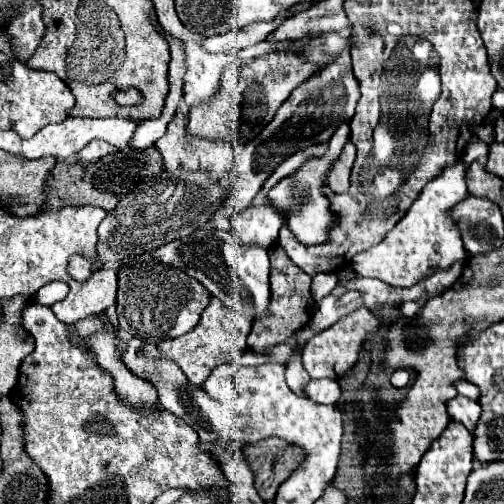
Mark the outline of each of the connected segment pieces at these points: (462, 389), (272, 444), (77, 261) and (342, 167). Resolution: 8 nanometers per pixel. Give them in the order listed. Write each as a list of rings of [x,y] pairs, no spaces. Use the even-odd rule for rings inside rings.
[[[456,380],[456,382],[454,382],[454,388],[456,388],[456,392],[458,392],[460,396],[478,400],[478,394],[480,394],[480,392],[478,392],[476,386],[472,386],[470,382],[466,382],[466,380]]]
[[[264,438],[258,444],[248,444],[244,454],[256,470],[256,490],[266,502],[274,500],[278,486],[288,480],[292,472],[304,462],[304,450],[296,444],[284,442],[282,438]],[[260,470],[262,474],[258,474]]]
[[[78,256],[72,258],[72,262],[70,262],[70,276],[72,276],[74,280],[84,282],[84,280],[90,278],[92,272],[94,272],[94,270],[92,270],[92,264],[90,264],[86,258],[78,258]]]
[[[346,142],[340,158],[334,162],[332,170],[328,172],[328,182],[326,186],[332,192],[344,192],[350,186],[350,170],[356,160],[356,146],[352,142]]]

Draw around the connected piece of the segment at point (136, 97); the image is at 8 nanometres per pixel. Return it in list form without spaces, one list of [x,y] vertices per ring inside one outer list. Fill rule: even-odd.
[[[120,90],[116,94],[116,102],[120,102],[120,106],[136,104],[136,102],[140,102],[140,92],[138,90]]]

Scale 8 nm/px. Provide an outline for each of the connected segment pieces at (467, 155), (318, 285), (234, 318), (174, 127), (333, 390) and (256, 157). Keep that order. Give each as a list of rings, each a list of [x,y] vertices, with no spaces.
[[[470,140],[470,144],[466,146],[466,150],[462,154],[462,162],[470,166],[474,160],[484,158],[486,154],[488,154],[488,144],[486,142],[482,142],[482,140]]]
[[[324,272],[324,274],[318,274],[314,280],[312,280],[312,298],[318,302],[322,300],[324,296],[328,296],[334,286],[338,284],[338,276],[334,272]]]
[[[210,296],[210,304],[204,308],[200,322],[188,334],[162,340],[158,346],[164,356],[172,358],[184,370],[184,374],[188,376],[188,380],[194,386],[202,386],[204,380],[210,376],[210,372],[216,366],[220,366],[224,362],[234,362],[246,352],[246,348],[248,348],[246,336],[250,334],[250,328],[252,328],[250,316],[242,316],[242,314],[234,312],[230,306],[226,306],[224,302],[220,302],[218,298]]]
[[[178,114],[170,120],[166,134],[156,142],[156,150],[160,152],[162,160],[164,160],[164,168],[166,170],[176,170],[176,168],[184,168],[184,170],[198,170],[198,168],[208,168],[212,170],[212,178],[224,178],[228,176],[228,172],[234,168],[234,150],[232,144],[226,140],[208,140],[208,138],[192,138],[186,130],[188,124],[188,114]]]
[[[328,378],[310,380],[304,386],[304,396],[312,398],[318,404],[336,404],[338,398],[340,398],[340,394],[342,394],[340,384],[336,380],[328,380]]]
[[[330,64],[316,72],[312,78],[302,82],[290,98],[280,106],[274,120],[266,124],[264,130],[260,130],[246,146],[246,150],[236,160],[236,180],[232,184],[230,196],[224,200],[224,206],[216,216],[232,218],[234,212],[240,208],[250,206],[254,196],[260,192],[264,182],[270,178],[270,174],[276,170],[276,166],[290,154],[312,146],[312,144],[326,144],[328,138],[334,132],[334,126],[338,126],[344,118],[354,116],[356,102],[360,98],[360,84],[354,78],[354,72],[348,64]]]

